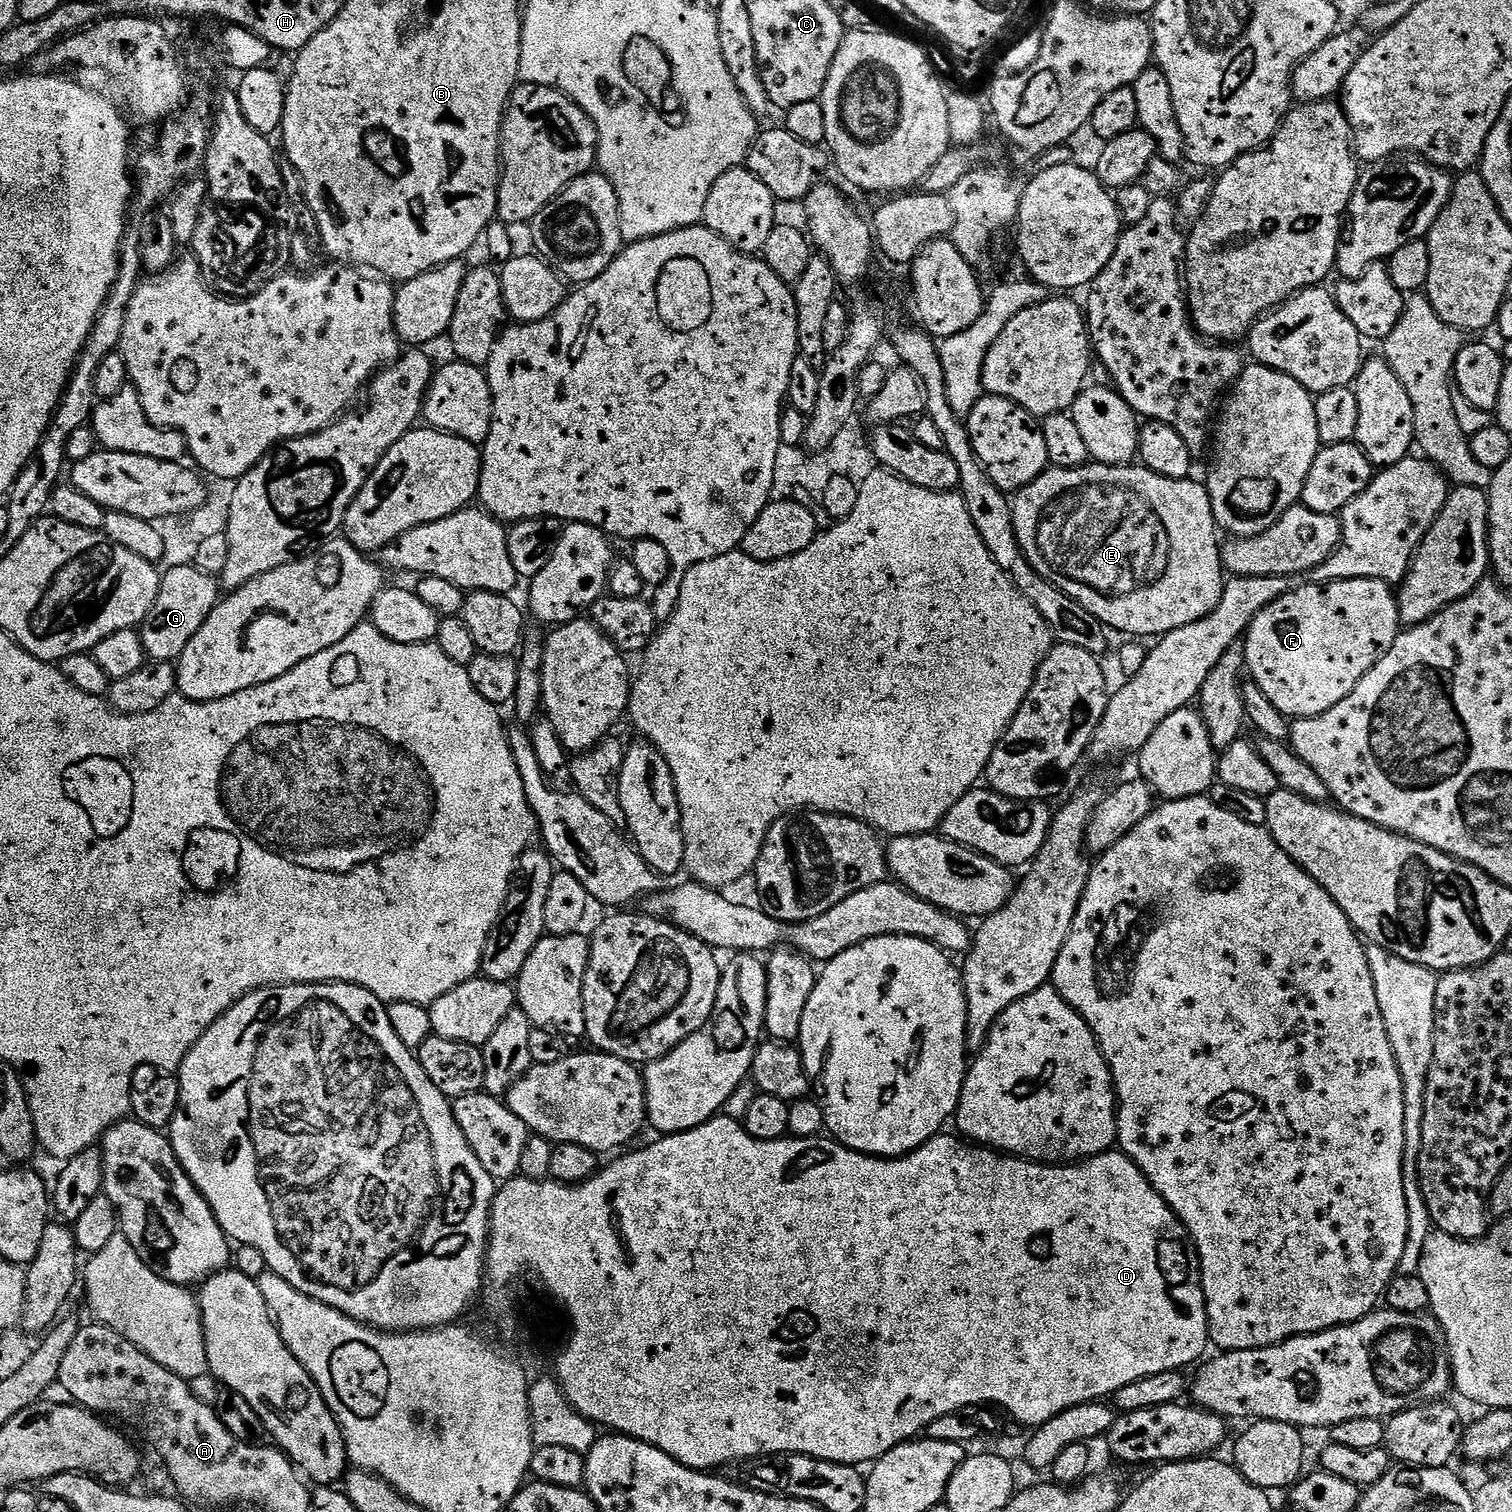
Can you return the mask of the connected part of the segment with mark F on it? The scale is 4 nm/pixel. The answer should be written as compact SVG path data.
M1335 580L1332 584L1309 584L1305 582L1298 590L1282 594L1277 600L1270 602L1270 606L1262 609L1254 618L1251 626L1248 627L1242 640L1245 646L1246 672L1247 675L1252 675L1249 676L1251 683L1259 686L1262 694L1266 694L1266 698L1270 698L1270 702L1274 702L1274 706L1282 715L1289 718L1317 716L1330 710L1330 706L1338 706L1338 702L1342 702L1342 698L1346 698L1350 694L1350 690L1354 690L1354 686L1358 686L1360 679L1392 649L1396 637L1400 635L1401 631L1400 601L1393 585L1389 584L1387 580Z

